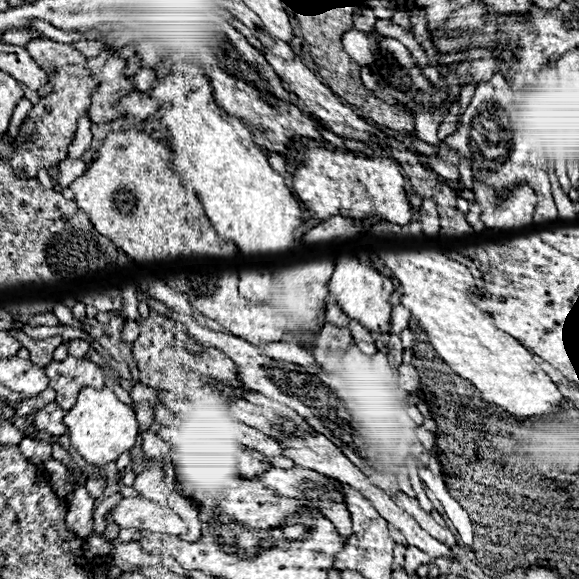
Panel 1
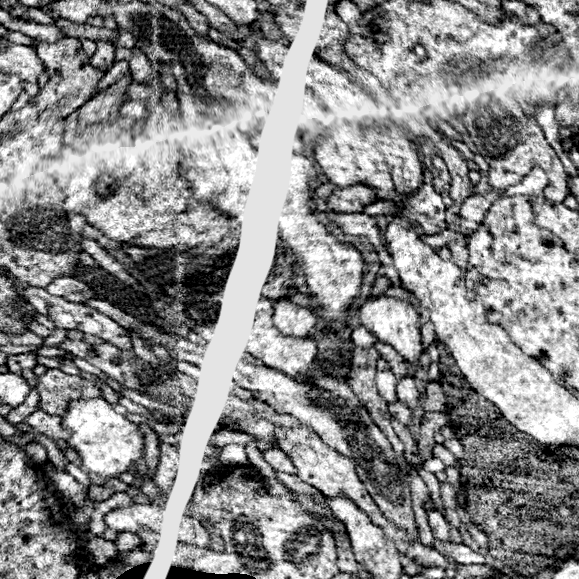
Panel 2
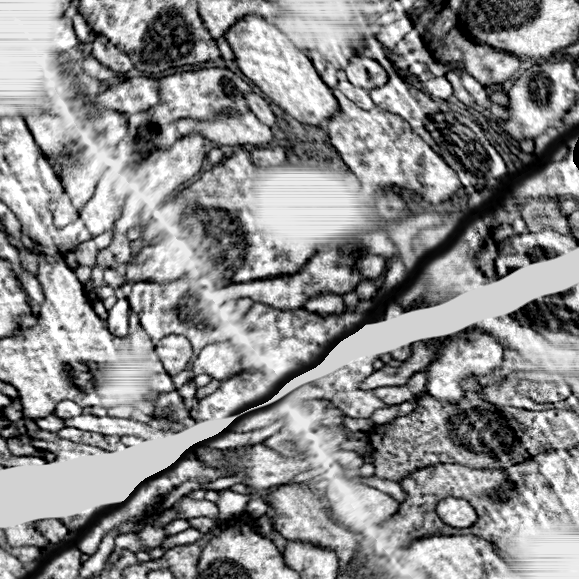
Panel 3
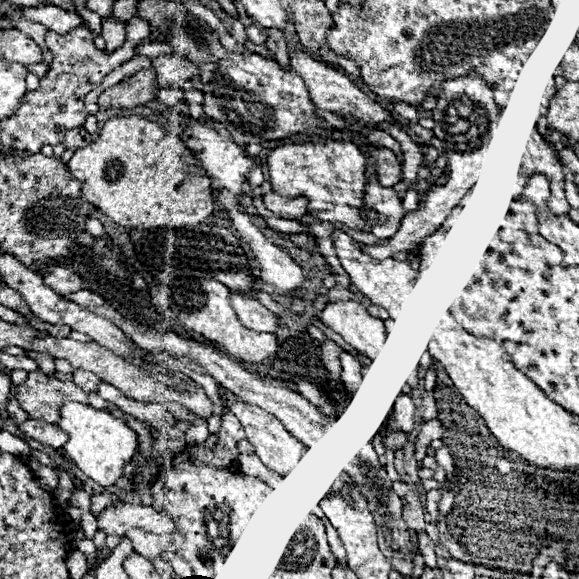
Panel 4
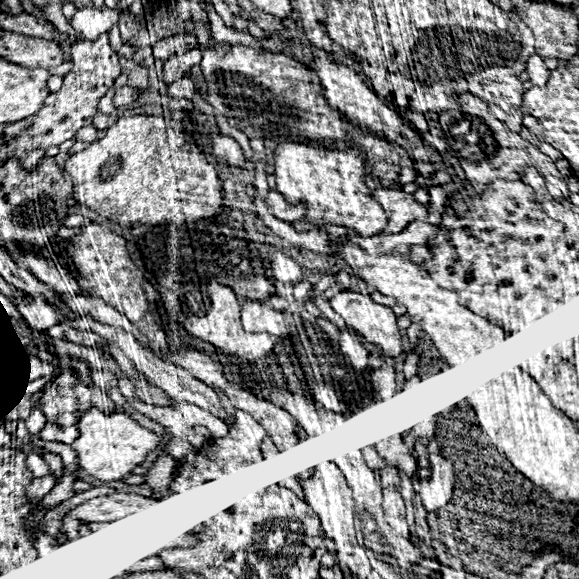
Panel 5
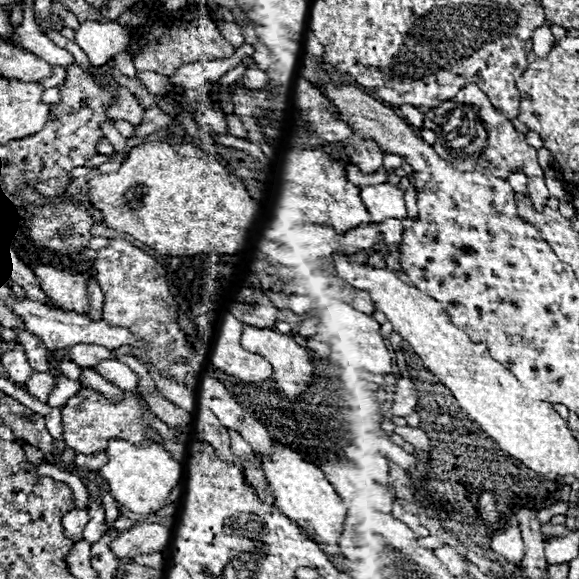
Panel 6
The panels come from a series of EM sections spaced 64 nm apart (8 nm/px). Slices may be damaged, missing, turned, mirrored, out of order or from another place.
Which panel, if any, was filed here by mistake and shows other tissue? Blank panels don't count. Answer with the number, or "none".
3

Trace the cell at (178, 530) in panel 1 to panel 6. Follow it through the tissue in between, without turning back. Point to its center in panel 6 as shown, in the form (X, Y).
(145, 539)

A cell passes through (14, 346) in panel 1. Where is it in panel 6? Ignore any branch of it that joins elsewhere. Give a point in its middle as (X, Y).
(14, 362)

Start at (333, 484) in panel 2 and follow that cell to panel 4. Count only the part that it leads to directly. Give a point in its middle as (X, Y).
(274, 445)

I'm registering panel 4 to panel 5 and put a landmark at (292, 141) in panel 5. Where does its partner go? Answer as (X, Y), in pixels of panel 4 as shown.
(289, 148)

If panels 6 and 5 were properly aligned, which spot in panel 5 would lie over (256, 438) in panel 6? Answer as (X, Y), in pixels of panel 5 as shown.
(265, 416)

